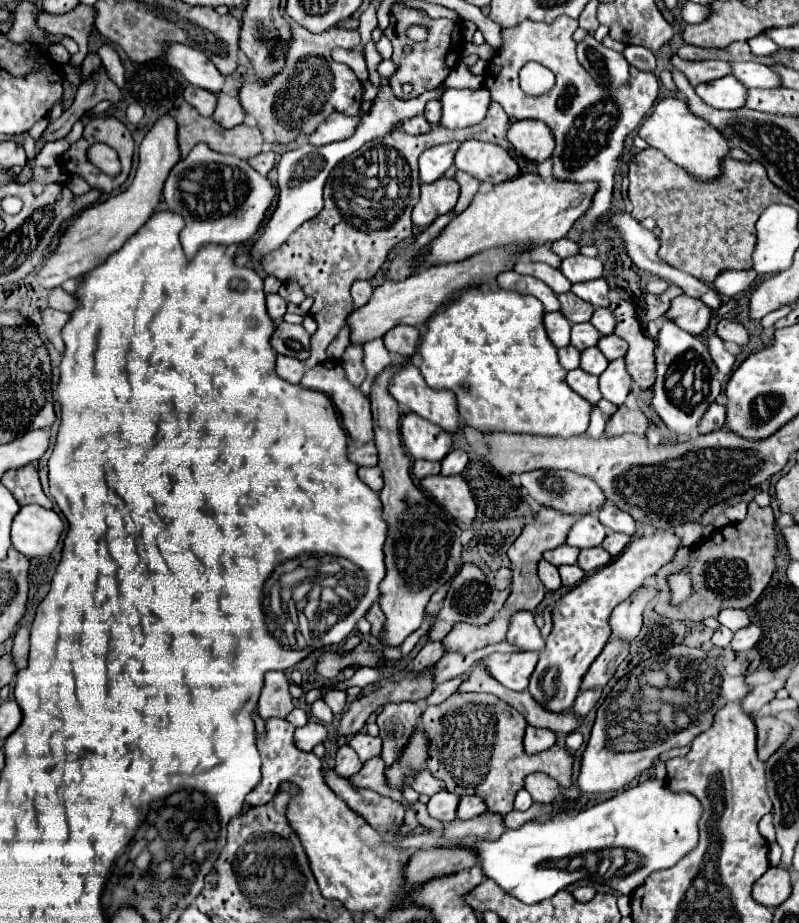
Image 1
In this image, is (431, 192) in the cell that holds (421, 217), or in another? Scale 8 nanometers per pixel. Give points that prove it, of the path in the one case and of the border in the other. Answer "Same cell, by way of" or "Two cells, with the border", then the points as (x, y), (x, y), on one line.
Same cell, by way of (419, 209)

